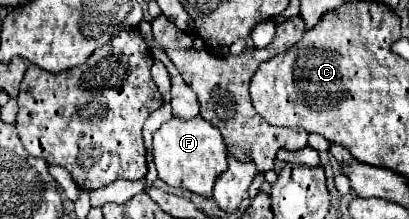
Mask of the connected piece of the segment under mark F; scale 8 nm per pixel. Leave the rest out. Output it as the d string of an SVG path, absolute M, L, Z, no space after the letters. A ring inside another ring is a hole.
M171 117L153 135L153 161L159 177L171 187L183 187L199 195L211 195L217 175L227 169L227 147L217 127L203 117Z

